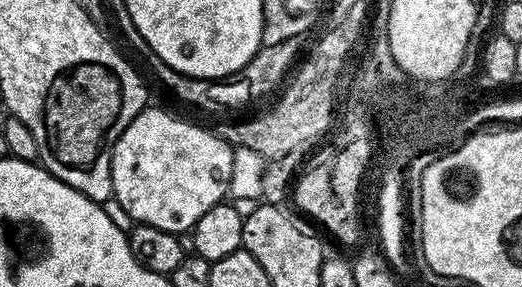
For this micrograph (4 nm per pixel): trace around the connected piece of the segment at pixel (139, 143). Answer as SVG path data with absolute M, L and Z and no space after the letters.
M147 106L120 134L112 154L113 199L128 210L138 224L156 226L165 232L178 233L193 229L194 224L212 206L223 203L232 178L234 148L224 143L217 131L189 124L162 108Z

